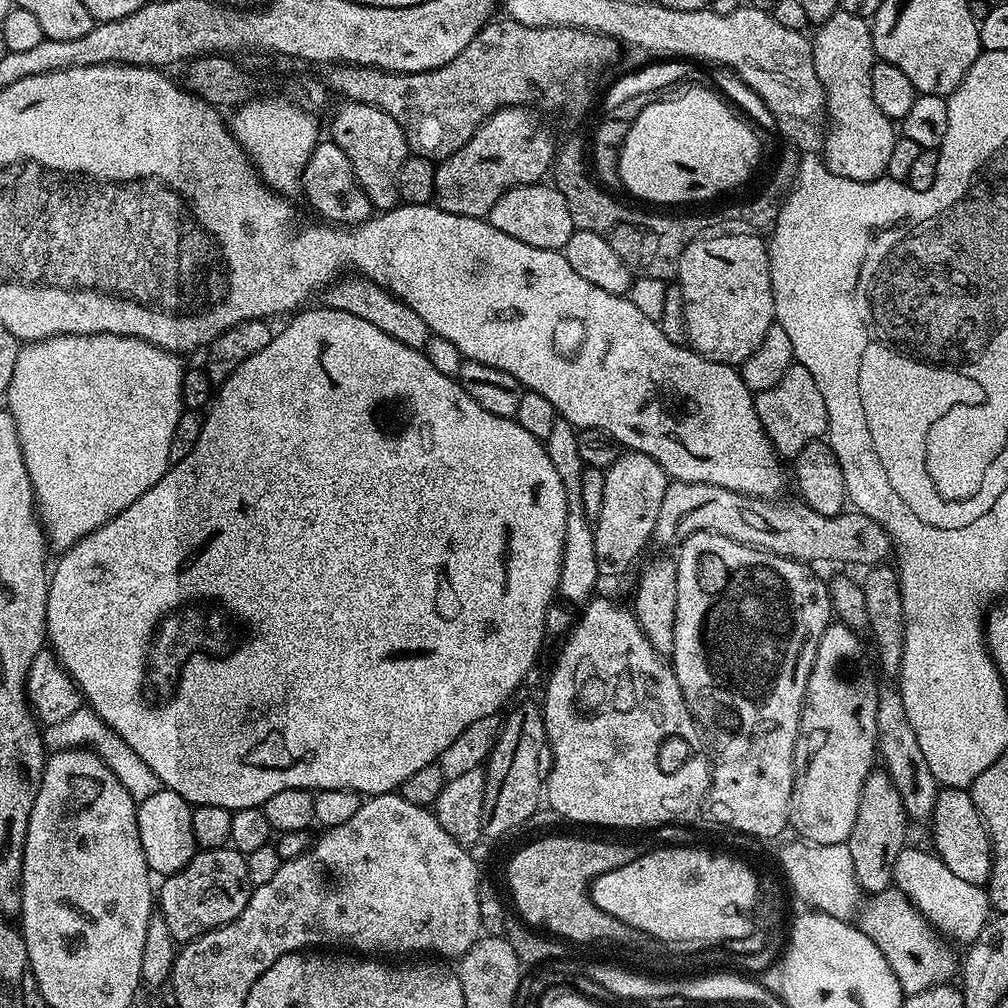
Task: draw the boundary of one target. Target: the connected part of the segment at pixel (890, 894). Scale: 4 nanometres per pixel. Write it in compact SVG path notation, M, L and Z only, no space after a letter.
M897 888L875 893L862 910L858 926L882 951L905 995L916 994L947 983L954 970L950 947Z

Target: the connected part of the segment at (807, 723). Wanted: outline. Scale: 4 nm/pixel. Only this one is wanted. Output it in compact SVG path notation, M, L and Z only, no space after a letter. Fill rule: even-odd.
M839 622L829 623L818 642L814 666L806 672L808 685L796 739L796 773L792 783L788 819L791 831L796 831L795 835L809 844L847 841L850 830L854 830L854 818L858 818L858 798L862 798L862 786L874 771L875 764L872 763L877 763L878 760L878 672L874 667L869 645L864 645L860 636L861 633L857 629L848 628Z

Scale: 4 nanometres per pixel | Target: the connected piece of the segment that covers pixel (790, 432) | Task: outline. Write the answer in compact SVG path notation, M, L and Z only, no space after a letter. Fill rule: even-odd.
M793 363L783 375L782 381L770 390L755 395L755 410L762 422L772 447L784 458L797 457L803 447L811 441L821 439L828 429L826 402L815 385L810 370L801 364Z

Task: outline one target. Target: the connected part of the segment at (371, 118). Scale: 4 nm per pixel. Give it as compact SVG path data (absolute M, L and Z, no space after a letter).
M344 102L341 105L336 112L336 117L332 120L331 143L336 144L338 150L342 150L342 154L346 154L346 158L350 158L350 166L354 170L356 180L362 186L373 209L377 213L389 212L391 208L401 203L398 194L398 170L402 170L402 162L406 162L410 155L406 134L402 134L402 126L398 126L398 122L394 122L394 118L390 118L390 114L386 114L374 106L351 102Z

